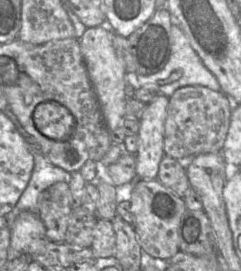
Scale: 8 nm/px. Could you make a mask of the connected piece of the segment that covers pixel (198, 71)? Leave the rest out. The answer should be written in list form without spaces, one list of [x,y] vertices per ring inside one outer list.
[[[173,23],[171,25],[171,54],[165,67],[153,75],[136,75],[133,72],[126,74],[126,81],[129,82],[135,89],[145,87],[153,89],[158,94],[162,94],[168,98],[178,88],[188,85],[201,85],[208,87],[214,91],[221,91],[220,84],[214,74],[203,64],[202,60],[192,48],[187,36],[180,27]]]

